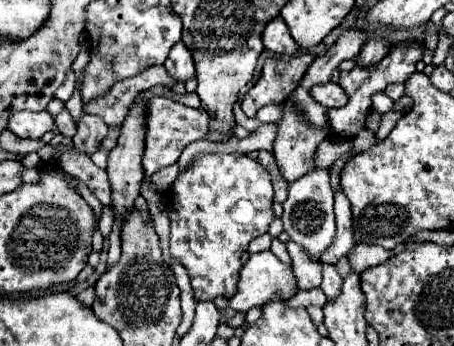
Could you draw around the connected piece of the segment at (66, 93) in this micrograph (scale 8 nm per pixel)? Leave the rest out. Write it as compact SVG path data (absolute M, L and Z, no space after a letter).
M69 70L67 80L57 88L57 92L53 94L53 98L57 98L57 100L65 102L65 100L71 96L71 92L73 92L73 82L75 82L75 74L73 74L73 70Z

